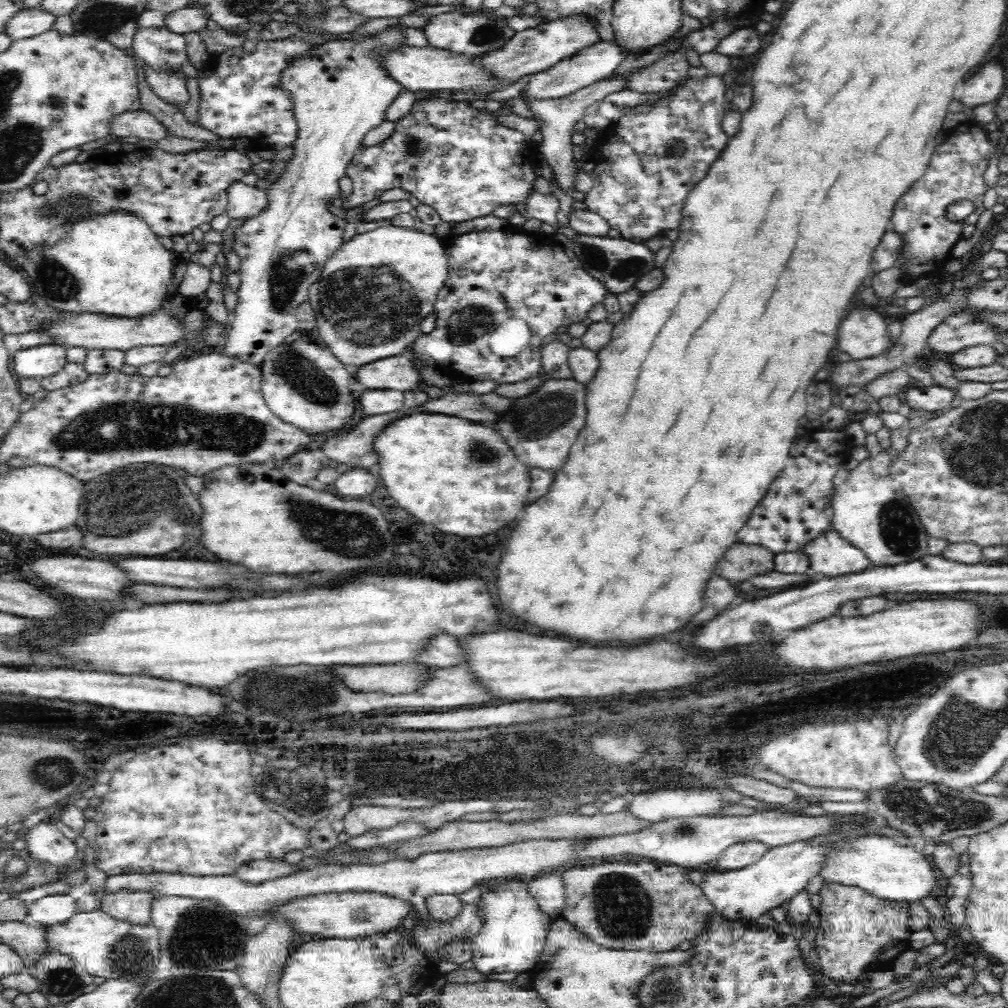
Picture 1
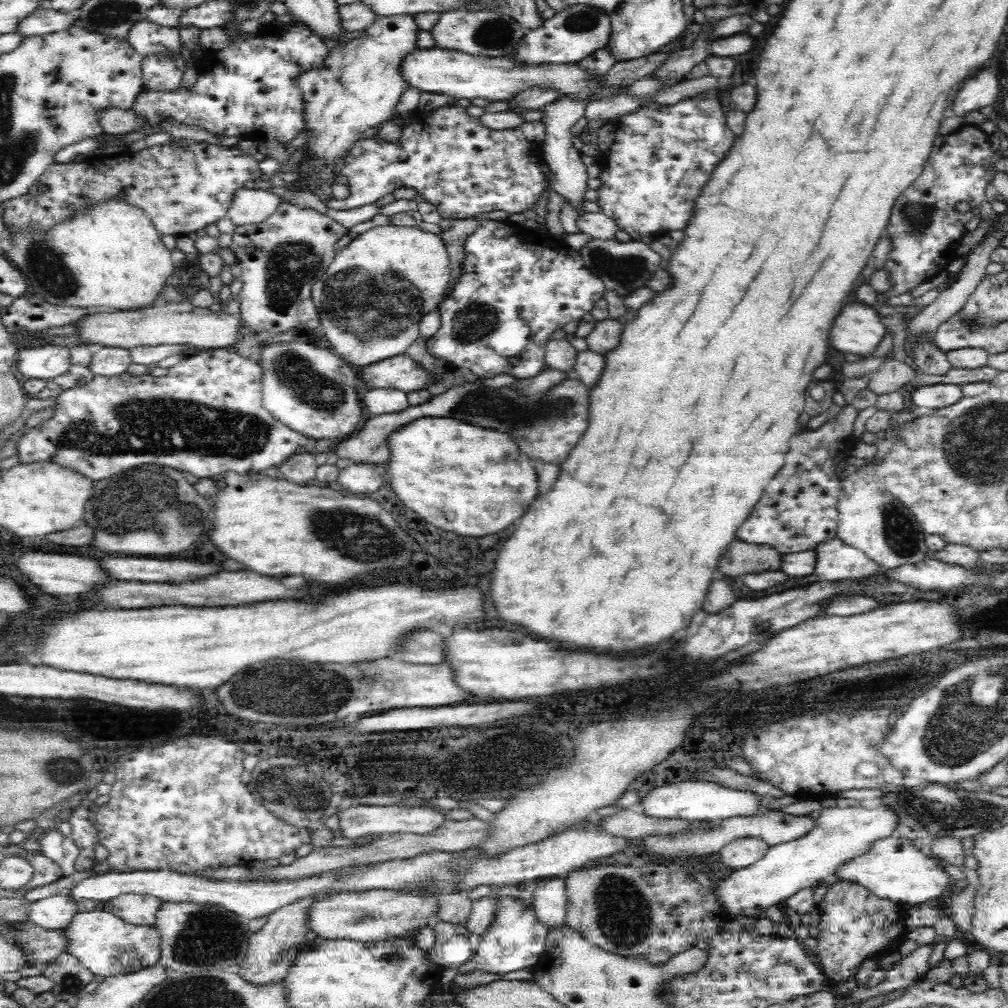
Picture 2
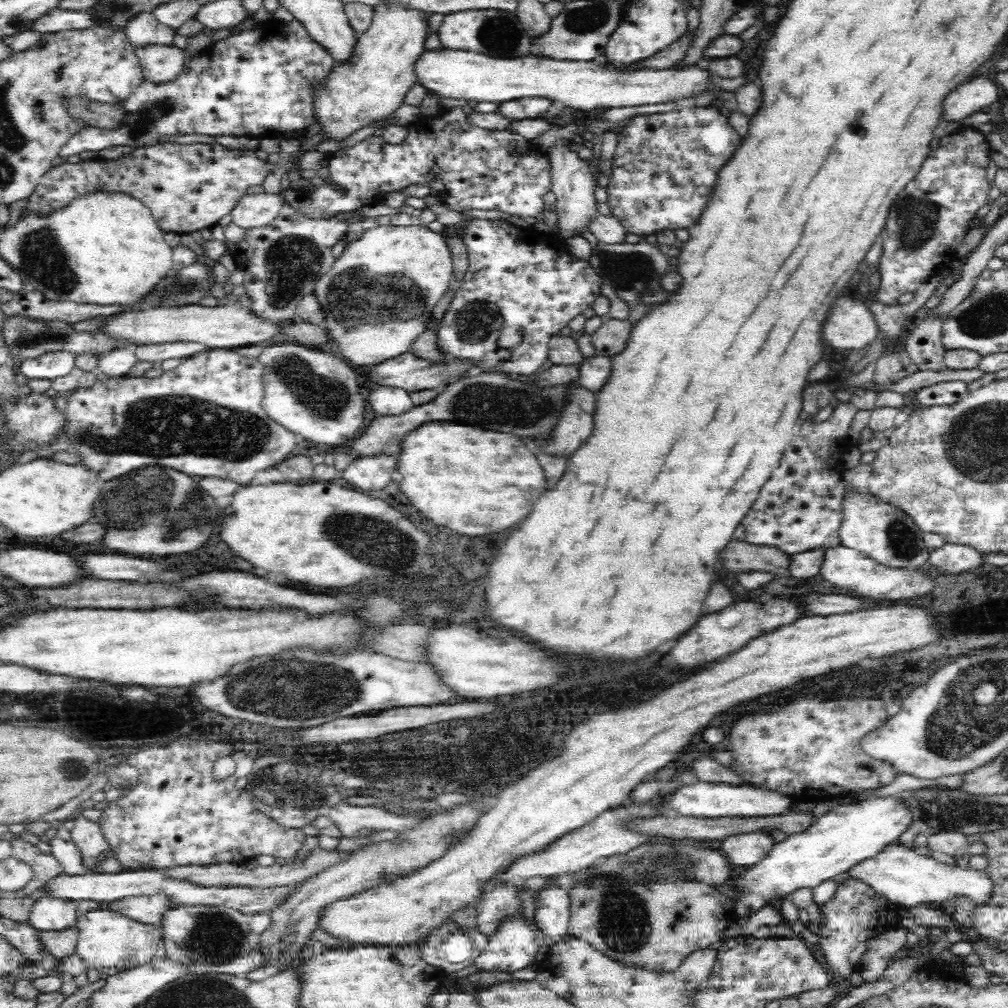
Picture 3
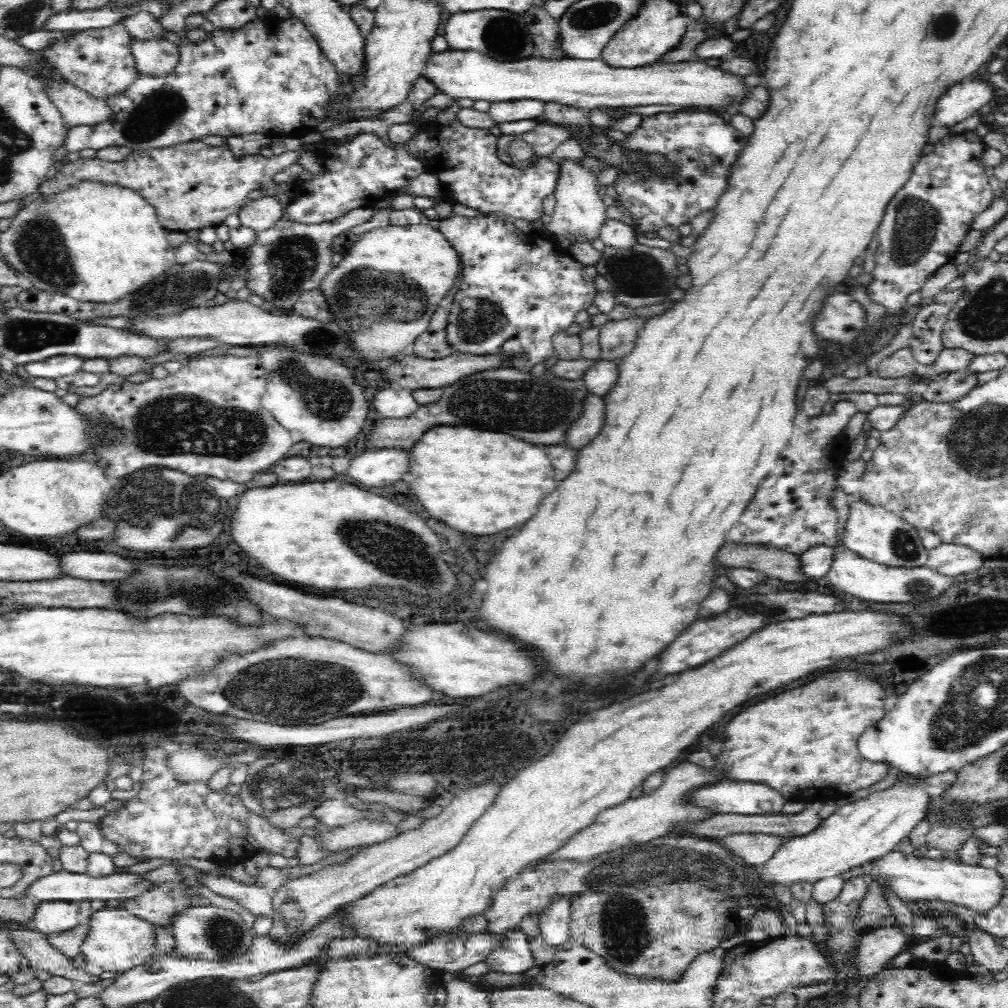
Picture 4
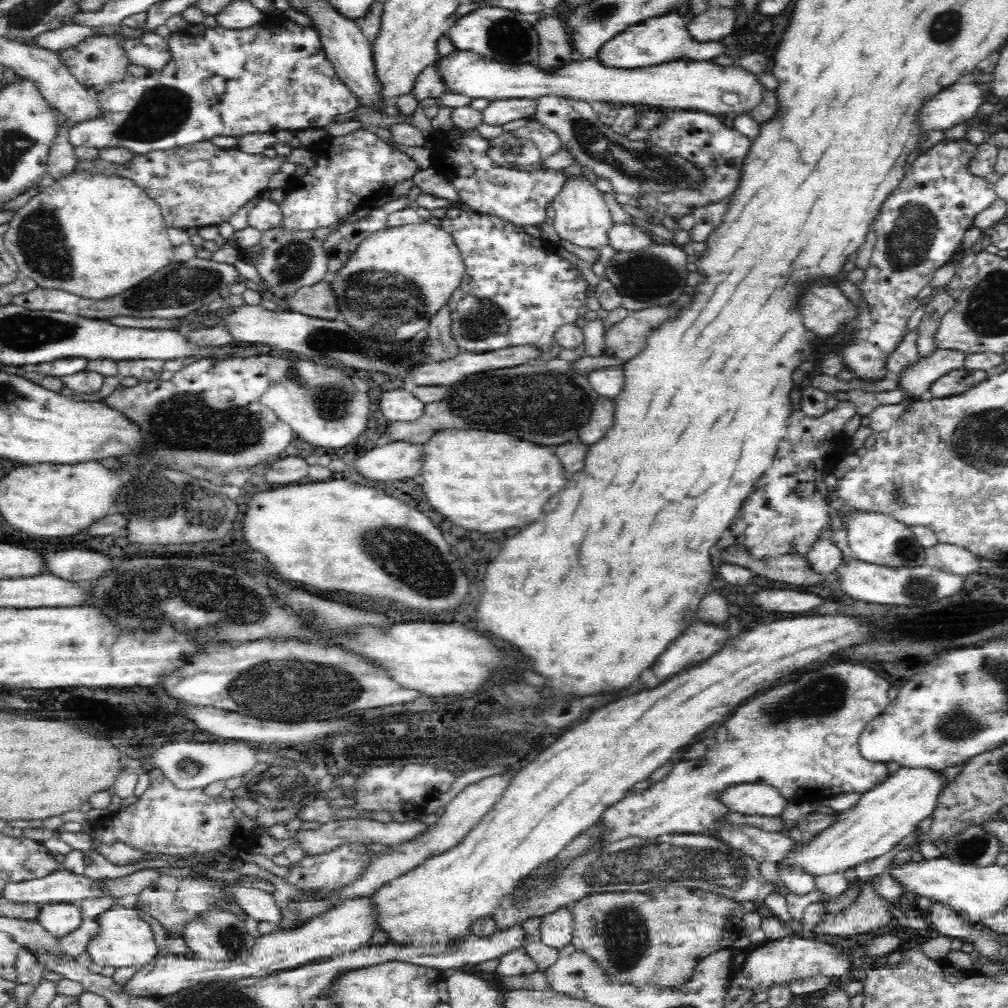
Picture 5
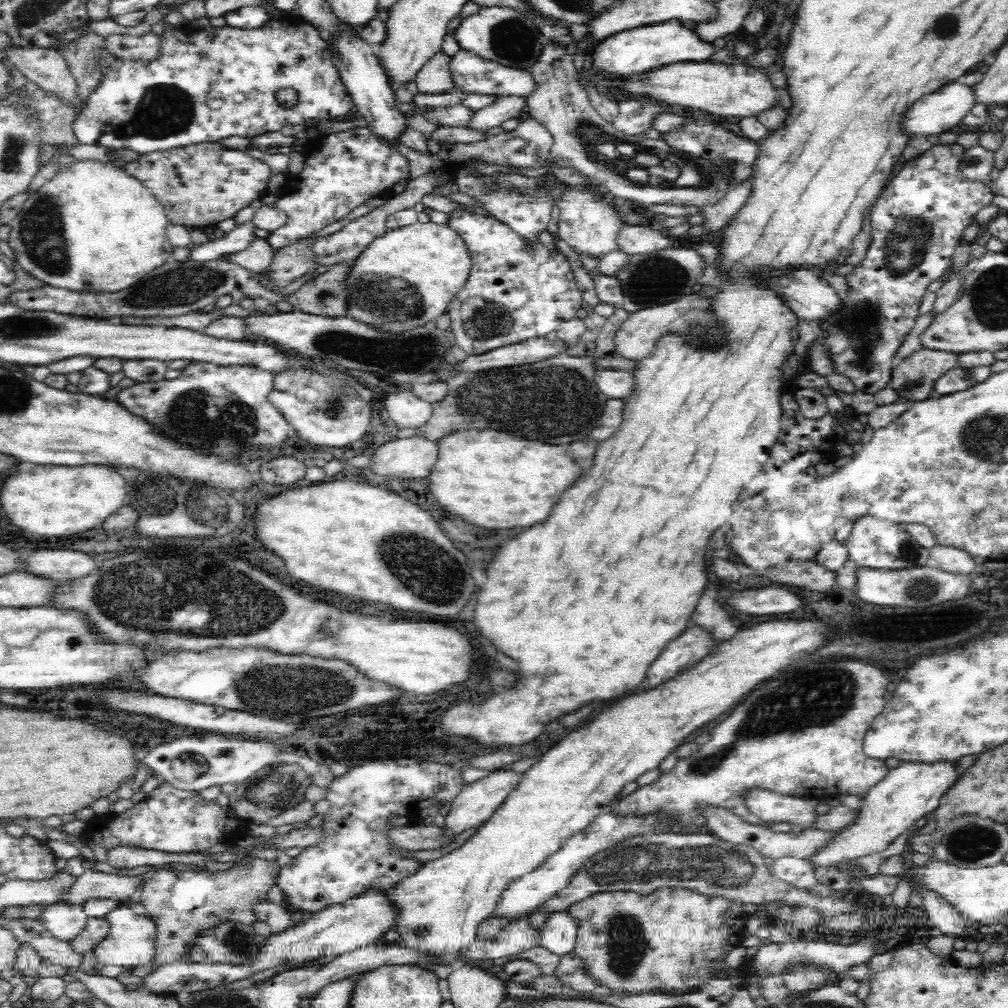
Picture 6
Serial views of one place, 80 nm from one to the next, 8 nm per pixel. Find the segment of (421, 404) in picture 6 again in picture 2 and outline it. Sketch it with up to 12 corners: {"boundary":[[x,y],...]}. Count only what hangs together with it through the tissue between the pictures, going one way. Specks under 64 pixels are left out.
{"boundary":[[373,388],[362,402],[370,414],[406,410],[406,392]]}

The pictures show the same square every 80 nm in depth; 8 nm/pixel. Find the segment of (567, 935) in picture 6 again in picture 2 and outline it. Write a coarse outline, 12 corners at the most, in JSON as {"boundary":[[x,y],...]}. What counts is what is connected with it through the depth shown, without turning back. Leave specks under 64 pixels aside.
{"boundary":[[564,879],[532,887],[537,921],[550,932],[566,924]]}

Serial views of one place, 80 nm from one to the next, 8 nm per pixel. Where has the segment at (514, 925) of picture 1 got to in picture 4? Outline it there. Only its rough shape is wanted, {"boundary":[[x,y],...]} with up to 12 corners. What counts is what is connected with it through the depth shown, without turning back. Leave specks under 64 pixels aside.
{"boundary":[[520,927],[484,960],[492,972],[524,974],[537,966]]}

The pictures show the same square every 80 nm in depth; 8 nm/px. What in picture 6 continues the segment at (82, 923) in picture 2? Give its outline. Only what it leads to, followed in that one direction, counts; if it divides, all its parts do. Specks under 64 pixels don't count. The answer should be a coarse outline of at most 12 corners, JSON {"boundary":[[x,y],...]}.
{"boundary":[[120,903],[104,917],[110,932],[96,947],[106,964],[151,961],[154,919]]}

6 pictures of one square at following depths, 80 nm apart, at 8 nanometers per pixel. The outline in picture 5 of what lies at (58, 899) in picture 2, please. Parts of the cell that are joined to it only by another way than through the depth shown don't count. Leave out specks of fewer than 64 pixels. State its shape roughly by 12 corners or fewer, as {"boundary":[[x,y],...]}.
{"boundary":[[79,903],[42,905],[37,919],[60,939],[84,918]]}

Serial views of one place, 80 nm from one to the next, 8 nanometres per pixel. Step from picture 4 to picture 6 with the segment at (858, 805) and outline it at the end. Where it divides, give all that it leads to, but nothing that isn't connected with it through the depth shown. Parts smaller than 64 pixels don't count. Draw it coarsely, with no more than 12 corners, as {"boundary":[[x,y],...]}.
{"boundary":[[958,760],[900,761],[860,818],[814,854],[834,867],[880,853],[938,808]]}

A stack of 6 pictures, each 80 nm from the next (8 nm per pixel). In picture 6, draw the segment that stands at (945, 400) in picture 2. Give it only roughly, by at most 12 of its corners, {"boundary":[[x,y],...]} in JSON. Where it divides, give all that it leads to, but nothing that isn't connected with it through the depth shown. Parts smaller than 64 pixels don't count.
{"boundary":[[992,365],[954,367],[934,386],[948,395],[972,388],[992,374]]}

